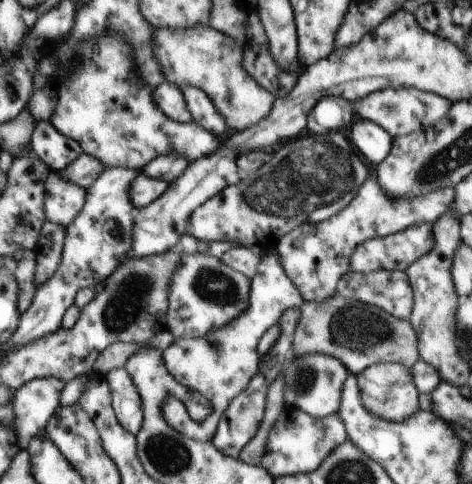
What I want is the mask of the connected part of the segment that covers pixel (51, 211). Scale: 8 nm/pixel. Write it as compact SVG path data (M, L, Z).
M52 172L45 183L47 220L66 228L86 207L87 189L76 186Z

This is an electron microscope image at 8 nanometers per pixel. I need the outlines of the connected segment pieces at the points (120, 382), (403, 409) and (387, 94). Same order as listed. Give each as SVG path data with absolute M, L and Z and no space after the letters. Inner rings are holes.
M125 367L112 369L105 378L111 387L119 422L133 435L137 435L143 428L144 410L143 399L134 379Z
M378 363L357 374L362 406L373 415L401 423L409 419L419 408L419 392L413 381L411 369L398 363Z
M386 87L371 92L367 97L352 103L356 118L372 121L386 129L392 138L401 137L424 127L436 124L449 110L450 102L436 93L421 91L414 87Z

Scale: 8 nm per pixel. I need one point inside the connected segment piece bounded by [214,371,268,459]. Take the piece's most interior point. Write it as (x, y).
(240, 425)

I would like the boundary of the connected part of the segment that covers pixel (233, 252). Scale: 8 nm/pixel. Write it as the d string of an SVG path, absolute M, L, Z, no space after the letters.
M347 132L296 138L271 154L257 171L243 174L236 184L197 206L188 217L185 233L207 243L236 243L220 260L251 279L258 272L260 251L275 247L280 237L306 221L319 223L338 214L368 177L368 168Z

